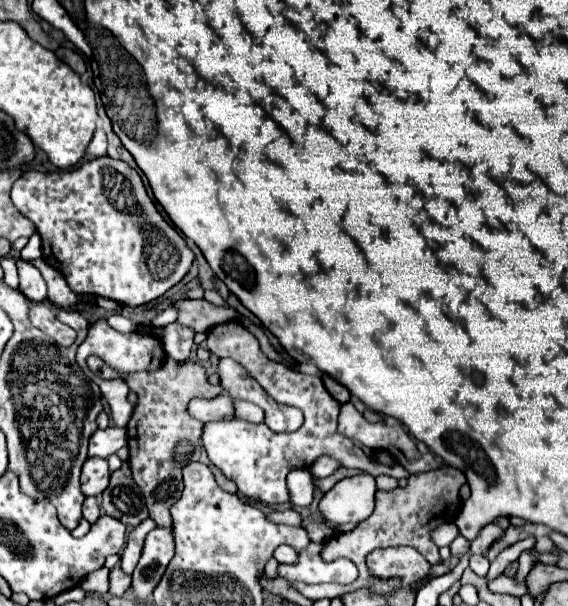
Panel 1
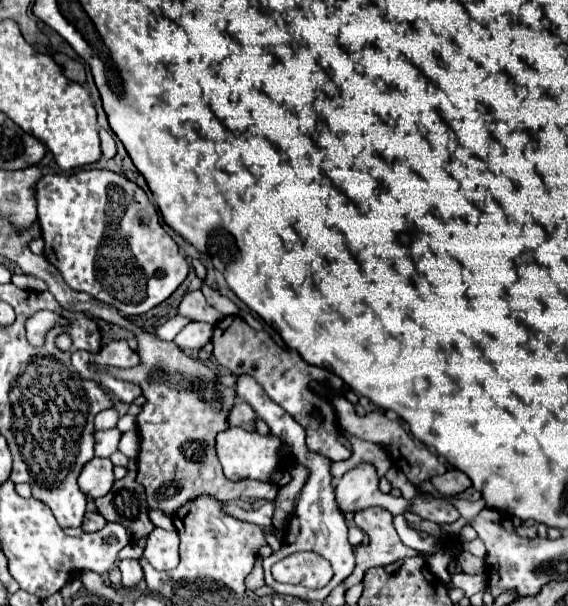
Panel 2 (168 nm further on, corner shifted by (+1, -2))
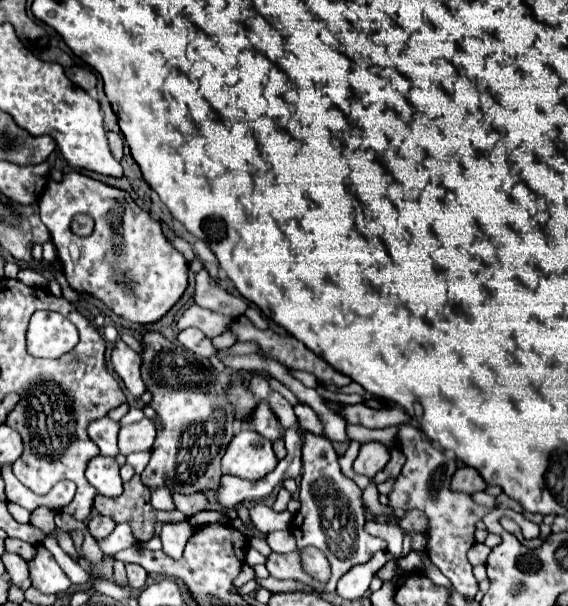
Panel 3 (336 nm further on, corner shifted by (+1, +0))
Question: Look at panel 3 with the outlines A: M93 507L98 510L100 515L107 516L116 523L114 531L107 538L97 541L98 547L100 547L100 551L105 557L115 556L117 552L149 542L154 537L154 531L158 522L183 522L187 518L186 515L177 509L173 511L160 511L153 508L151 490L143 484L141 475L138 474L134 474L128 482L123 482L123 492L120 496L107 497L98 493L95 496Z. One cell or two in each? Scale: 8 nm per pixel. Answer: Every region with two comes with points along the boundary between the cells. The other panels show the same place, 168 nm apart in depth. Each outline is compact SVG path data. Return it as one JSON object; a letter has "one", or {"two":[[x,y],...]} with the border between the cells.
{"A":{"two":[[116,523],[125,522],[131,528],[135,539],[140,544]]}}

